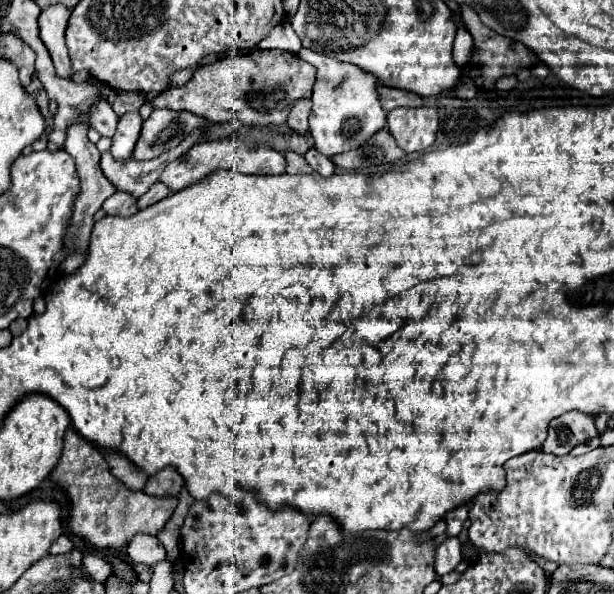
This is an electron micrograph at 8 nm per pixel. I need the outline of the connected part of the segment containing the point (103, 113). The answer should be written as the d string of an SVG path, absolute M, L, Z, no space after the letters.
M100 103L100 105L94 107L90 125L92 125L102 137L114 137L116 123L118 123L118 115L114 113L114 109L112 109L108 103Z

